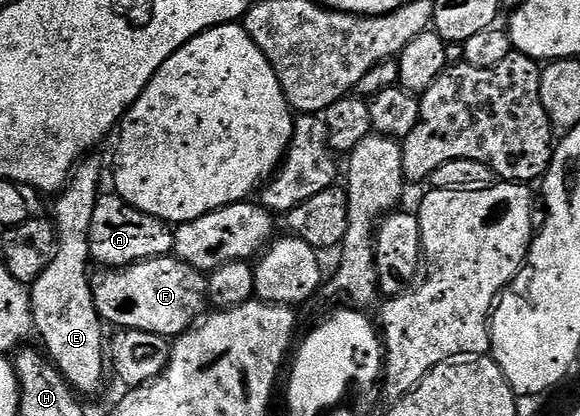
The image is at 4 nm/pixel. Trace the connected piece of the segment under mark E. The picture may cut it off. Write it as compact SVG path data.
M91 155L76 165L70 181L59 190L54 198L55 254L45 271L29 286L34 332L37 337L39 333L47 356L79 395L97 392L103 385L103 369L105 373L105 322L93 303L92 274L87 273L87 265L92 264L93 211L101 195L99 180L102 177L103 165Z

